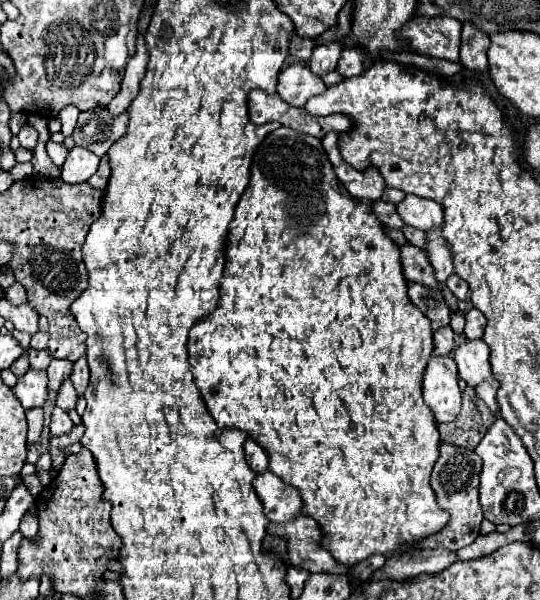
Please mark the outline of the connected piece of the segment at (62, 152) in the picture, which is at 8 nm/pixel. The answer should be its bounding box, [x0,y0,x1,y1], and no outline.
[46,141,68,165]

